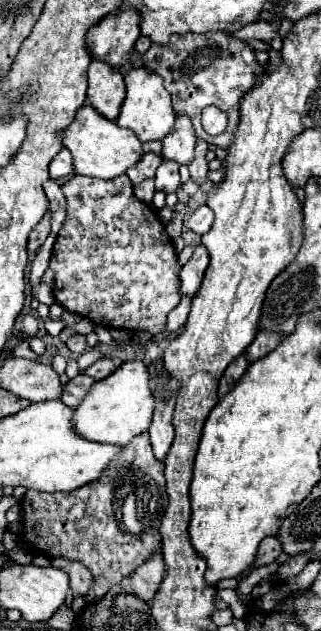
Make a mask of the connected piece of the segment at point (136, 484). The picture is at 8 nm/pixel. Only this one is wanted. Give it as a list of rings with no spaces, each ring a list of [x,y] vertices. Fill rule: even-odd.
[[[141,434],[135,440],[131,440],[125,448],[125,452],[103,472],[101,480],[93,484],[85,484],[81,488],[75,488],[73,492],[59,492],[59,494],[47,494],[37,490],[27,490],[25,496],[19,500],[21,508],[21,530],[17,532],[19,546],[33,554],[45,554],[47,558],[67,558],[77,560],[83,566],[89,568],[89,572],[95,578],[93,592],[89,592],[87,602],[99,600],[105,592],[109,592],[113,586],[121,582],[121,578],[133,574],[153,552],[161,548],[161,536],[159,536],[159,524],[161,514],[167,508],[167,492],[165,492],[165,476],[163,476],[163,462],[157,462],[149,444],[149,434]],[[133,498],[133,514],[131,510],[125,510],[125,500]]]

